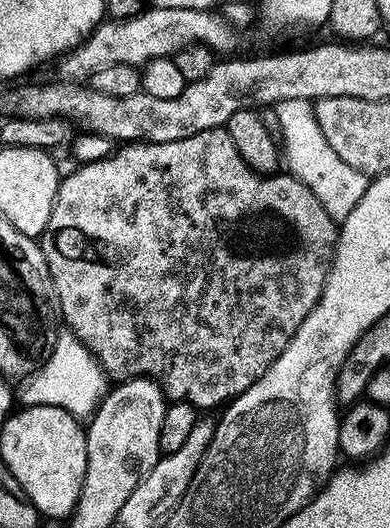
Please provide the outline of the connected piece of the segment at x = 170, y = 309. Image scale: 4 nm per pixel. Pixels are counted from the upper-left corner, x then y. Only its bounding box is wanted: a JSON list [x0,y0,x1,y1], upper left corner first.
[40,127,339,411]

